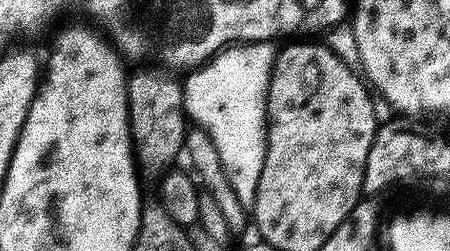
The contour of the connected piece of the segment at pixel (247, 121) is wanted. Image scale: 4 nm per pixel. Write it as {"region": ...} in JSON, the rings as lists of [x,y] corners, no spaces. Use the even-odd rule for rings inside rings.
{"region":[[[265,41],[235,43],[220,51],[220,59],[208,71],[199,67],[184,81],[186,116],[210,137],[232,183],[232,191],[236,191],[236,199],[247,211],[254,208],[258,186],[254,182],[254,161],[266,158],[266,93],[276,60],[276,49],[272,46]]]}

